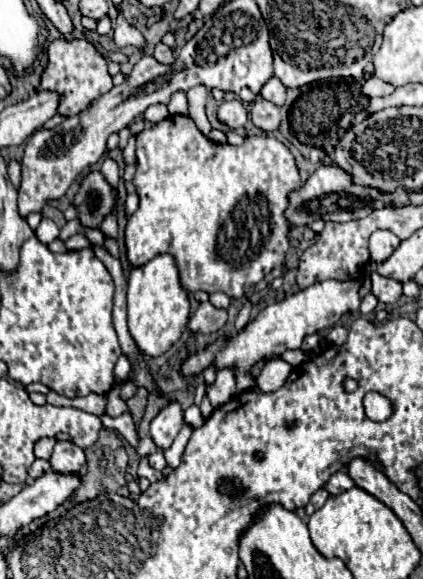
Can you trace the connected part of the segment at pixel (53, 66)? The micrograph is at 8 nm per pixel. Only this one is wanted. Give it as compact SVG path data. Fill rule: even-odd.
M55 40L49 46L49 66L41 78L41 90L55 90L61 94L59 102L59 114L63 116L73 116L79 114L91 100L103 96L113 88L111 76L107 72L107 62L105 58L97 52L93 44L87 40Z

